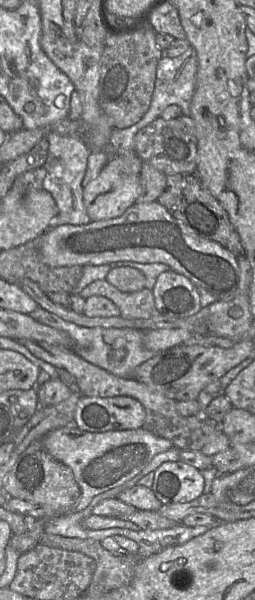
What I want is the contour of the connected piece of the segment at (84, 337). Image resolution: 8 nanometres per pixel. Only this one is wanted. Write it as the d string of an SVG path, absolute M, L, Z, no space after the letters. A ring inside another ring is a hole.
M37 307L33 312L29 313L29 316L39 323L65 332L72 340L73 351L78 356L115 376L133 377L135 369L156 354L156 352L153 352L144 346L144 331L139 329L83 327L68 322L41 307ZM119 348L125 349L126 356L123 361L114 362L111 360L111 353L113 350Z

